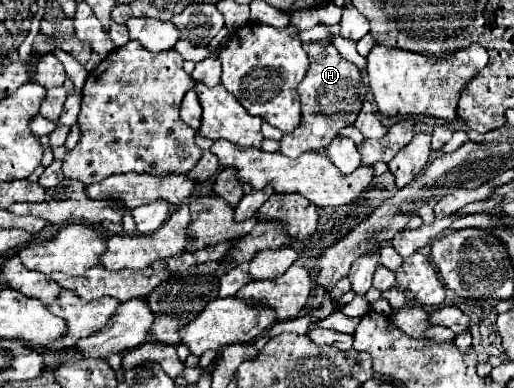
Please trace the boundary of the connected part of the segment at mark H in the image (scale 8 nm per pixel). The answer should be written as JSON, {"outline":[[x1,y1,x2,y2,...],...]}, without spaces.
{"outline":[[313,40,305,42,303,48,309,56,309,70,297,88,301,96,301,124,293,132,283,134,283,138,279,140,279,152,291,158,297,158,307,150,323,150,325,144,329,144,341,128,353,124,367,92,357,66,347,62,335,46,331,46,329,42]]}

